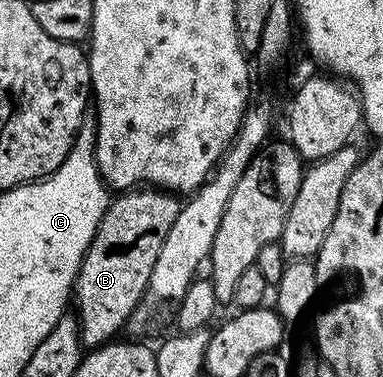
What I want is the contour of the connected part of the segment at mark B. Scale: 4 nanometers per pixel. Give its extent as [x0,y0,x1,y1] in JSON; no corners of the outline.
[75,185,182,348]

